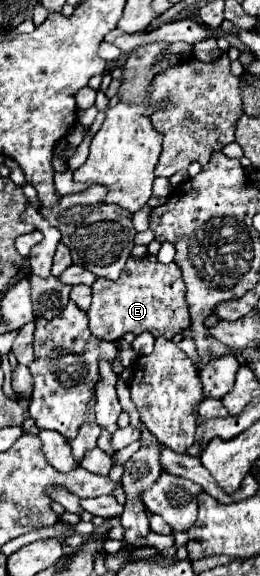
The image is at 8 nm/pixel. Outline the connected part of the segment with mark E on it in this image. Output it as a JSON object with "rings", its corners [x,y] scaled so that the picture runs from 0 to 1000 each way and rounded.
{"rings":[[[596,444],[496,448],[465,479],[427,490],[373,483],[358,493],[358,528],[335,538],[342,573],[381,590],[458,590],[473,580],[581,576],[596,587],[665,587],[735,566],[727,535],[712,528],[712,493],[673,455],[619,458]]]}

